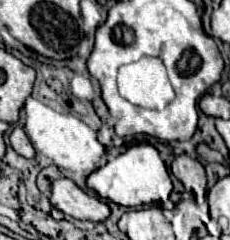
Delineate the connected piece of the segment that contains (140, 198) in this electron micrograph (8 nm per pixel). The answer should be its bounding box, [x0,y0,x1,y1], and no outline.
[88,144,172,208]

